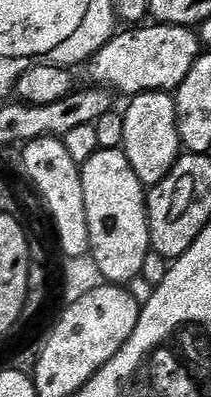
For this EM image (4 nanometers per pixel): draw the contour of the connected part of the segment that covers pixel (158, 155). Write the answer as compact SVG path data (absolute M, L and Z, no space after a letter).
M150 91L134 96L128 103L131 104L123 111L125 137L121 150L129 157L129 165L133 165L133 173L137 173L144 188L150 189L170 173L181 154L175 96L165 91Z

